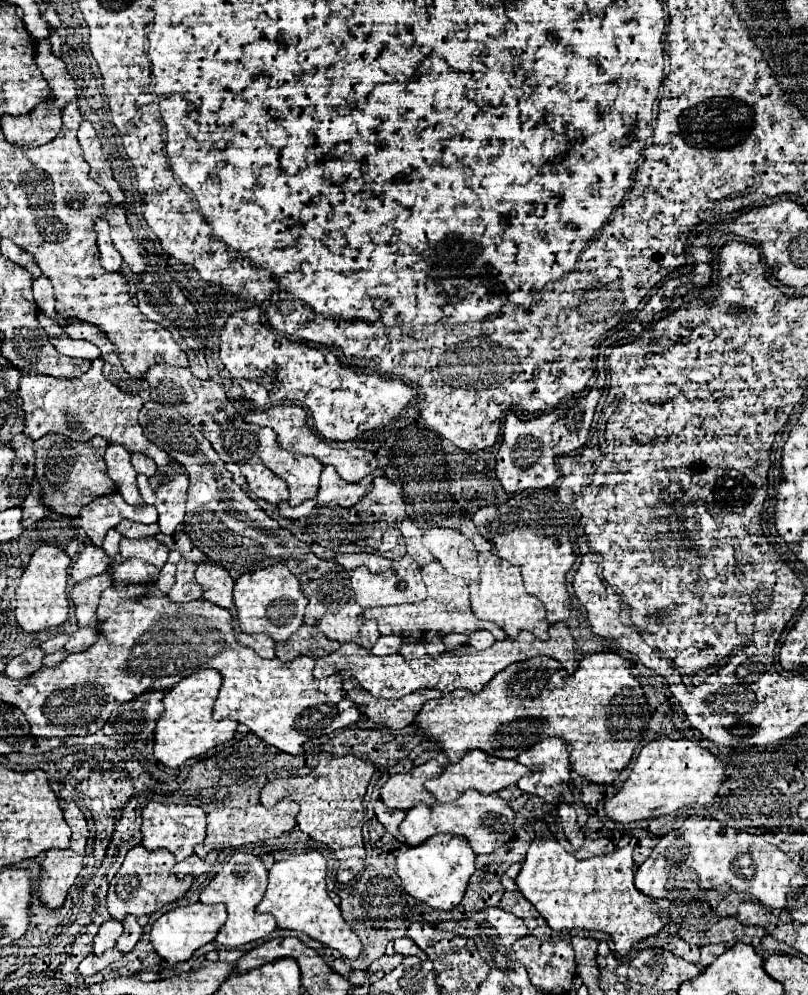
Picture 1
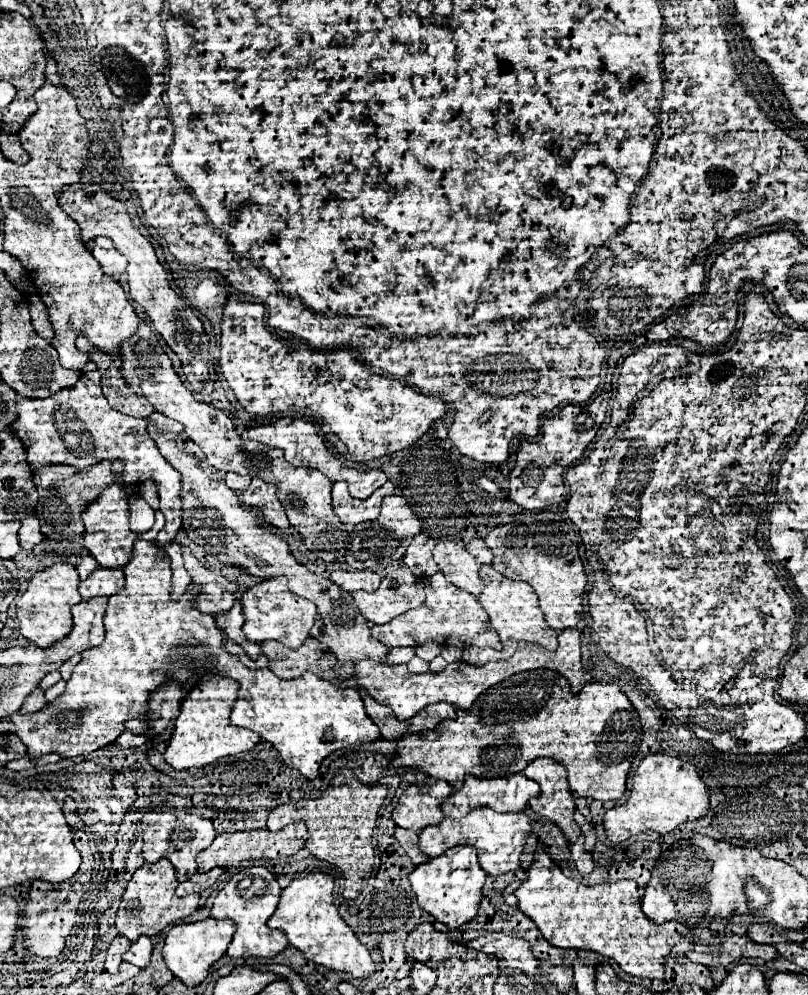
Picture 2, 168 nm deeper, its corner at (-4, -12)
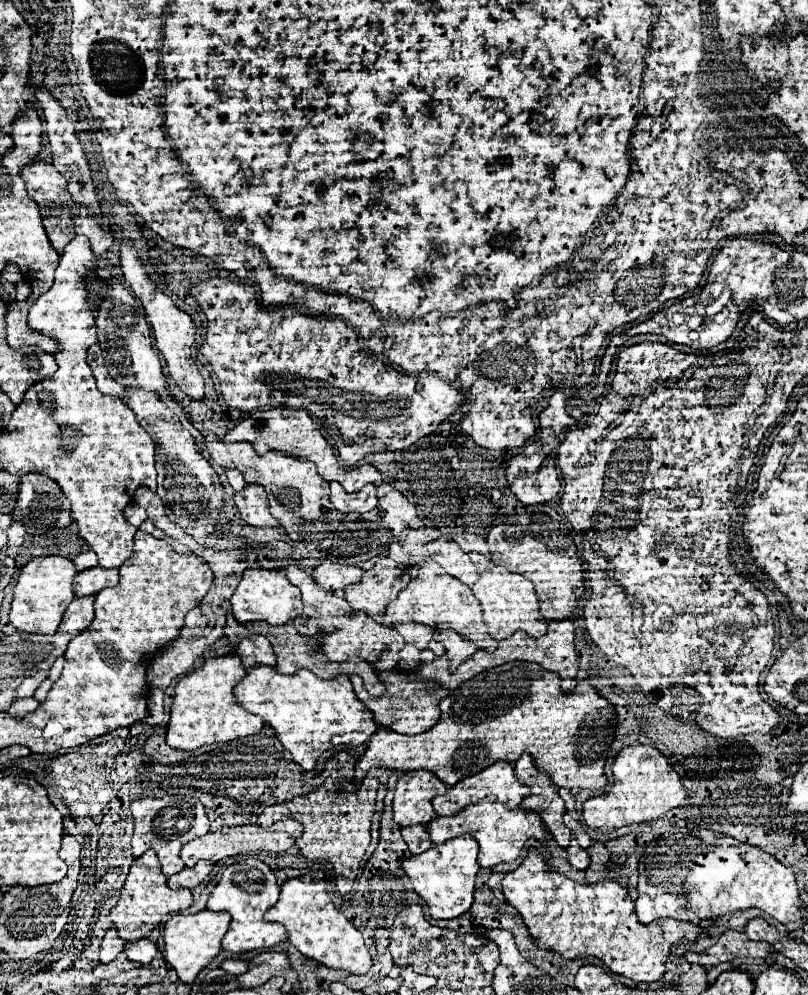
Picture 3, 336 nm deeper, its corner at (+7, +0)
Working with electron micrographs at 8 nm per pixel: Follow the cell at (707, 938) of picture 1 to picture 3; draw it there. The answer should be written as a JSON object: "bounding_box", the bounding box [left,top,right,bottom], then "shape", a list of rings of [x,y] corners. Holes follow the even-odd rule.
{"bounding_box":[685,930,771,966],"shape":[[[725,930],[725,934],[717,940],[715,946],[709,950],[695,954],[695,952],[685,952],[687,962],[695,962],[701,966],[715,966],[719,962],[733,960],[737,956],[751,956],[751,958],[767,958],[771,952],[771,944],[767,942],[753,942],[745,936],[745,932],[737,930]]]}

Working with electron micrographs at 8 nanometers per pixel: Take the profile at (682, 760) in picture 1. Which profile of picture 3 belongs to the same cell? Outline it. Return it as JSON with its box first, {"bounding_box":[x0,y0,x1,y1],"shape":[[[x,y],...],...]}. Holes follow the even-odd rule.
{"bounding_box":[583,744,689,834],"shape":[[[637,744],[623,748],[613,762],[613,778],[613,788],[607,794],[589,798],[583,804],[583,820],[587,828],[599,830],[603,834],[627,824],[657,820],[665,812],[683,806],[689,796],[681,784],[679,774],[655,746]]]}

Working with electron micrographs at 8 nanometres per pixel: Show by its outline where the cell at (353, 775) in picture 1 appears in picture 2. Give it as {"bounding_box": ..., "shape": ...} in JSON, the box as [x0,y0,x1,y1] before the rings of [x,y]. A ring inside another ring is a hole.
{"bounding_box":[268,770,386,880],"shape":[[[342,770],[342,784],[330,786],[316,800],[298,800],[290,804],[282,804],[270,812],[268,830],[282,830],[290,822],[306,822],[310,838],[308,852],[318,860],[326,860],[332,866],[338,866],[344,872],[344,878],[364,880],[370,876],[374,868],[374,846],[372,836],[378,824],[378,810],[386,798],[386,786],[366,786],[362,784],[352,770]]]}

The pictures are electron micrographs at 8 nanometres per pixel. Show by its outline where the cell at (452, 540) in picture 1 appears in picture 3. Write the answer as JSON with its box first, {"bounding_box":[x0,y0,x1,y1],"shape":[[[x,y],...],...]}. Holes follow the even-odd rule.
{"bounding_box":[427,540,477,584],"shape":[[[433,540],[427,544],[429,556],[441,564],[445,568],[447,574],[455,576],[457,580],[465,582],[465,584],[473,584],[477,580],[477,570],[473,566],[473,562],[469,560],[469,556],[459,548],[457,542],[453,540]]]}

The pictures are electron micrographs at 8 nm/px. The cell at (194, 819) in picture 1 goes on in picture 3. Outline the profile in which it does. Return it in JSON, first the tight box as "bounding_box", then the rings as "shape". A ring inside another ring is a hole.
{"bounding_box":[131,796,209,876],"shape":[[[165,796],[165,798],[139,798],[131,802],[131,814],[135,820],[135,832],[133,832],[133,856],[141,856],[145,850],[153,848],[159,856],[161,870],[165,876],[171,876],[175,872],[181,872],[185,868],[179,850],[189,840],[203,836],[209,832],[209,820],[205,814],[205,808],[199,800],[181,800],[177,796]]]}

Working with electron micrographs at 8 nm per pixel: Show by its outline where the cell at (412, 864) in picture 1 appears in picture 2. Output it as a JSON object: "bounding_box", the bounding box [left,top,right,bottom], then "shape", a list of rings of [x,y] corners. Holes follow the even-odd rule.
{"bounding_box":[408,846,486,930],"shape":[[[454,846],[446,850],[442,856],[430,858],[426,864],[416,866],[408,880],[412,884],[412,890],[416,892],[420,908],[432,914],[438,922],[444,922],[450,930],[456,930],[478,914],[486,872],[482,872],[474,848]]]}

